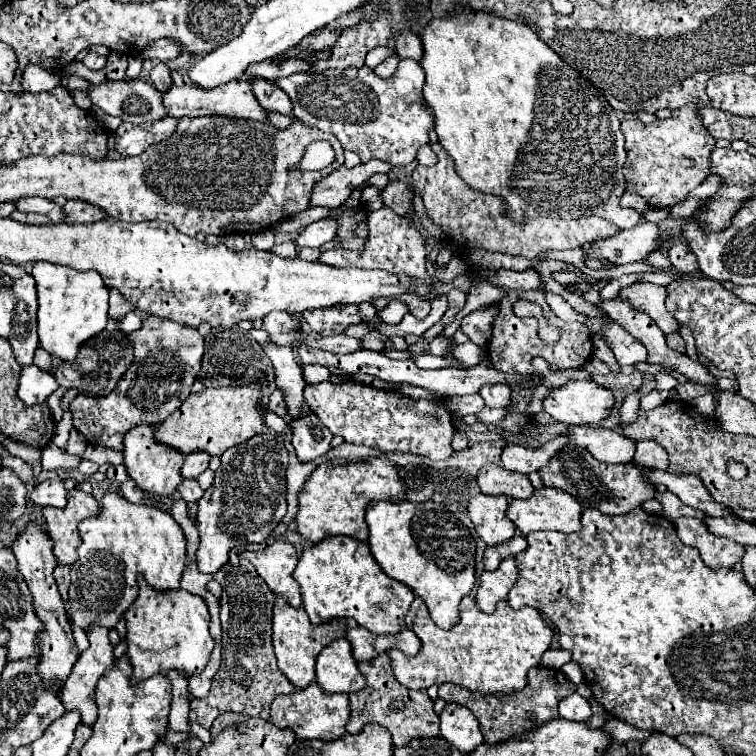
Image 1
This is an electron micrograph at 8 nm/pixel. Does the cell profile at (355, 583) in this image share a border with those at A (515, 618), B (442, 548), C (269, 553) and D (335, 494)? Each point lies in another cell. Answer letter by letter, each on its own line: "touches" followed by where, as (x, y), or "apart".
A: touches (407, 611)
B: touches (385, 572)
C: touches (296, 580)
D: touches (342, 535)

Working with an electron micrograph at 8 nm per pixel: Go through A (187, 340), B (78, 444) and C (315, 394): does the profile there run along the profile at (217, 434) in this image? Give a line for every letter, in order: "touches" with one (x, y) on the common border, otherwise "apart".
A: touches (173, 411)
B: apart
C: apart

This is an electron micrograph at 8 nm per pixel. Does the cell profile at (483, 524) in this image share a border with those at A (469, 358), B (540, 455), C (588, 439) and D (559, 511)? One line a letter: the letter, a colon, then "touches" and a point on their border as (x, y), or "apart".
A: apart
B: apart
C: apart
D: touches (509, 518)

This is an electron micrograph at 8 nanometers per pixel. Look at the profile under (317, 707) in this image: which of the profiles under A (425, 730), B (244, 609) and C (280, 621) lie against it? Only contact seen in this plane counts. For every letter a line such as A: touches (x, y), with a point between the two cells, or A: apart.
A: touches (349, 713)
B: touches (284, 694)
C: touches (306, 686)

